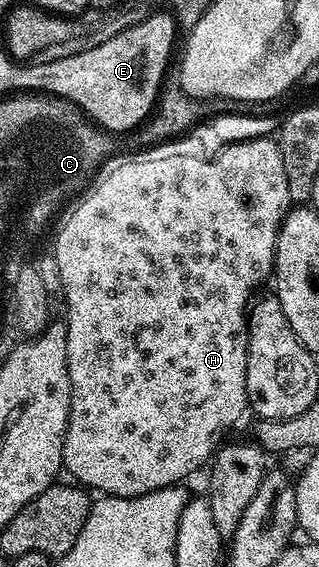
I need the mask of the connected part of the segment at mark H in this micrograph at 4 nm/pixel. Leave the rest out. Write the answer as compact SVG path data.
M263 138L248 141L238 141L224 148L215 157L208 160L202 158L188 158L175 155L175 159L133 162L129 165L122 165L117 158L112 158L100 168L94 183L75 201L76 209L64 220L64 225L56 232L56 249L54 255L58 262L58 274L60 275L60 292L64 300L68 303L68 320L66 319L66 362L68 363L68 373L70 374L70 418L68 419L68 429L64 439L64 468L69 472L71 479L77 485L85 489L93 490L97 488L97 493L105 496L144 496L148 492L153 492L159 488L171 488L184 482L191 472L196 472L200 467L207 465L213 459L218 445L221 443L220 435L224 428L231 424L236 424L244 416L244 411L249 411L248 395L246 394L246 354L248 353L248 318L247 311L250 301L253 299L252 288L273 275L276 262L276 235L280 232L280 223L283 222L286 213L290 208L288 191L286 190L286 174L282 170L282 154L279 143L272 138Z

